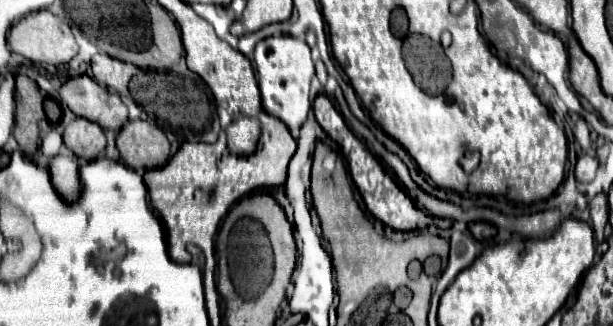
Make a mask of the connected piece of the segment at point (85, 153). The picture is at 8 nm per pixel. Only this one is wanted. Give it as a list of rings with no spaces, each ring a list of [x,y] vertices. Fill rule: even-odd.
[[[78,117],[66,127],[64,145],[68,149],[72,149],[76,157],[92,161],[92,159],[98,159],[104,153],[106,135],[96,123]]]

